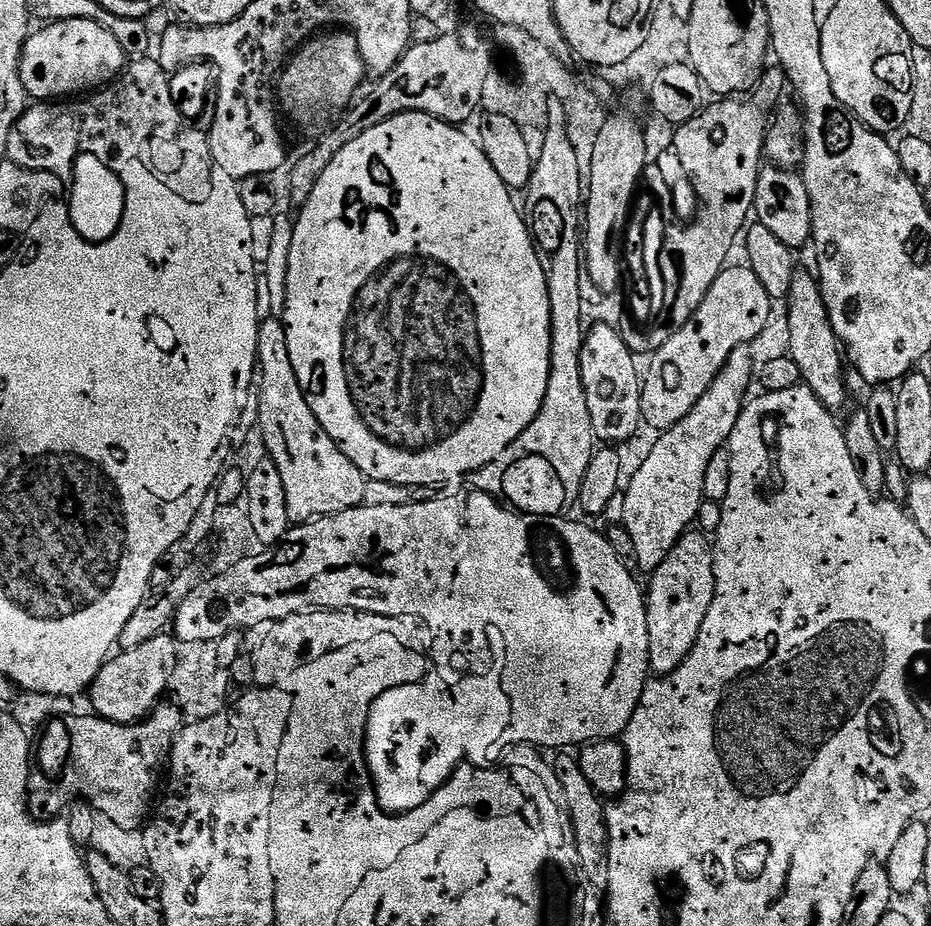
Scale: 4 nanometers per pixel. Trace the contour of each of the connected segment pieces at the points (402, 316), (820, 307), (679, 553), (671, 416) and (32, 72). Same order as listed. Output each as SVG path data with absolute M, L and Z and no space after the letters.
M398 112L395 116L386 118L378 122L378 126L370 126L354 142L350 142L338 151L337 157L322 171L322 176L318 178L317 185L314 186L313 193L303 207L299 209L295 217L292 229L294 238L290 242L290 262L288 263L288 273L286 274L286 306L284 307L284 329L286 330L286 346L290 346L290 362L294 362L294 374L298 374L298 382L304 391L306 402L310 402L310 410L314 410L314 418L334 438L334 442L358 466L358 470L363 472L368 480L378 482L394 482L413 490L428 488L431 484L444 484L447 480L452 480L455 476L467 477L469 474L477 472L479 468L486 467L510 442L514 442L534 422L542 402L546 398L546 386L550 378L550 342L552 341L552 327L550 326L550 298L548 297L548 287L546 286L546 274L542 270L542 262L536 253L536 246L532 243L532 234L528 230L525 217L516 209L516 204L512 201L513 193L498 178L494 166L486 158L486 154L480 148L475 139L472 140L466 133L455 124L447 124L444 120L436 120L433 116L427 116L421 112Z
M796 272L787 295L790 326L788 355L794 362L798 362L801 381L808 389L822 401L825 408L837 410L836 408L842 407L848 400L848 384L844 381L846 356L828 317L819 281L809 272Z
M689 530L681 536L670 554L666 554L662 566L658 566L655 572L651 573L649 580L652 581L646 584L650 630L648 666L660 678L678 670L690 650L694 650L694 642L698 642L702 622L706 622L706 614L710 610L710 602L714 602L714 548L709 537L707 540L702 533L696 531Z
M752 267L725 268L720 272L693 316L652 353L652 365L640 389L643 423L662 433L682 422L694 410L698 398L710 390L733 350L751 345L762 334L772 301Z
M96 20L45 23L29 35L20 55L20 77L24 79L25 93L36 102L52 102L107 86L125 67L126 53L118 38Z

